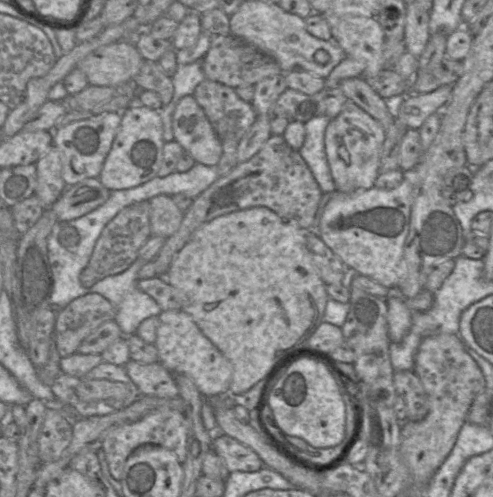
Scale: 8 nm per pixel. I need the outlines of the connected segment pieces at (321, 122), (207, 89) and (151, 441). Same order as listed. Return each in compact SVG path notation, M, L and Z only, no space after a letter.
M318 116L304 123L305 141L298 151L307 163L323 193L336 191L324 143L325 131L331 120L327 116Z
M204 79L194 90L193 97L203 109L207 119L216 132L221 145L222 155L216 170L220 176L228 174L238 163L237 147L245 133L249 130L257 118L257 114L250 102L242 100L234 88Z
M159 408L137 422L112 427L108 430L102 444L109 471L116 480L121 480L128 457L140 446L155 445L173 451L178 461L183 464L187 457L188 420L184 413L171 409Z

